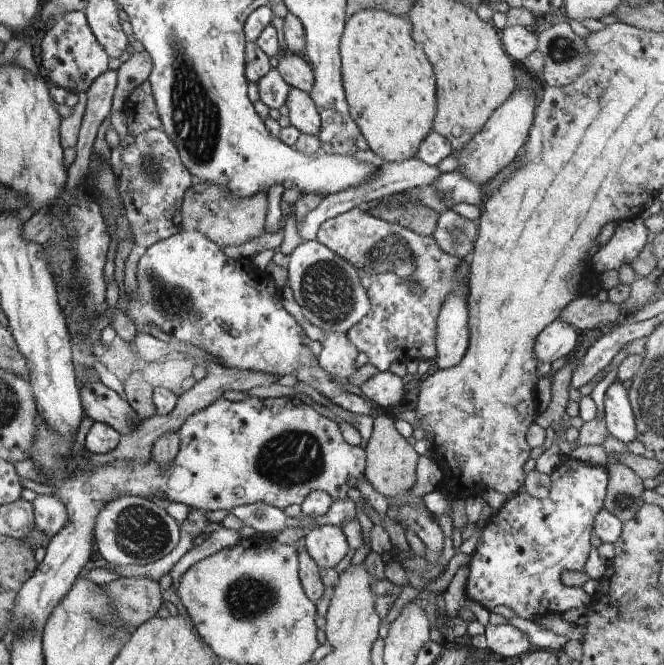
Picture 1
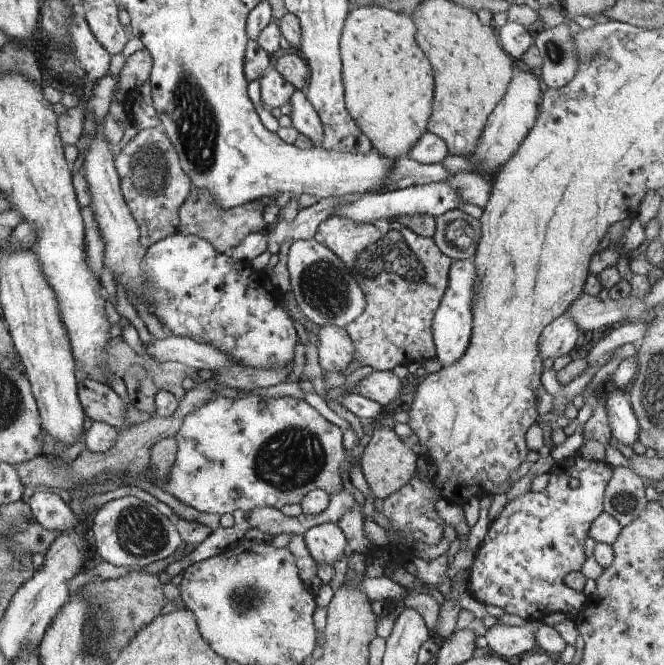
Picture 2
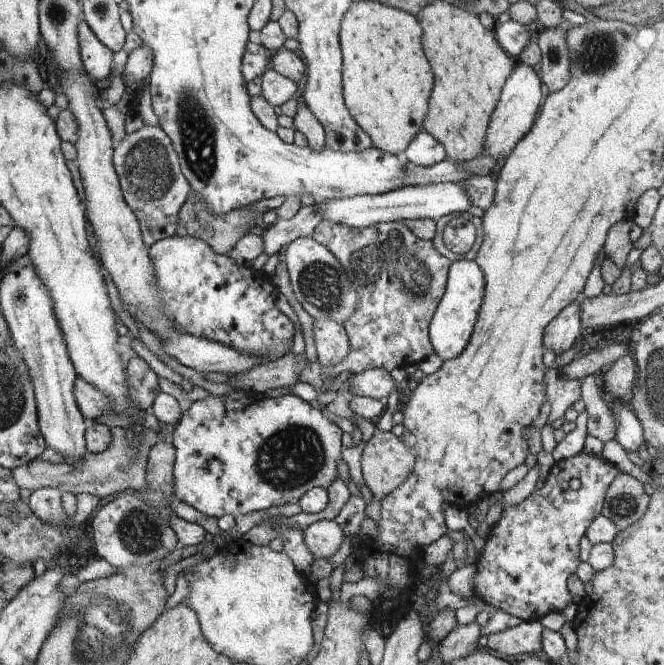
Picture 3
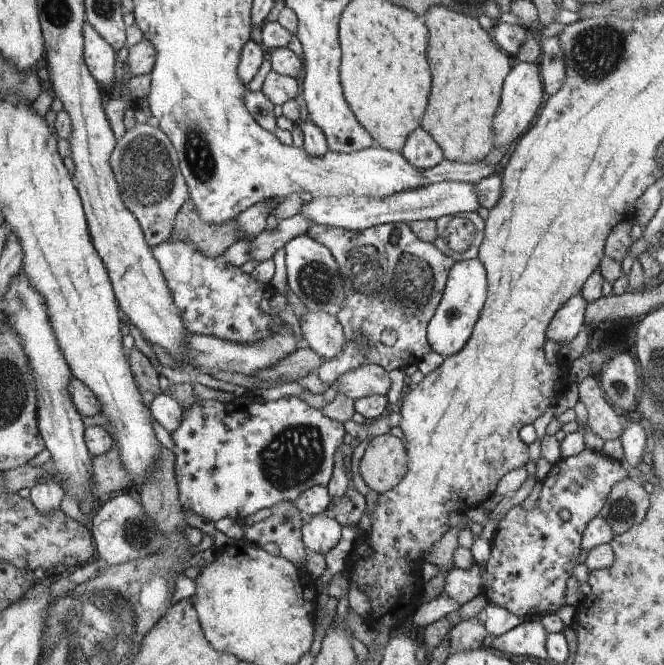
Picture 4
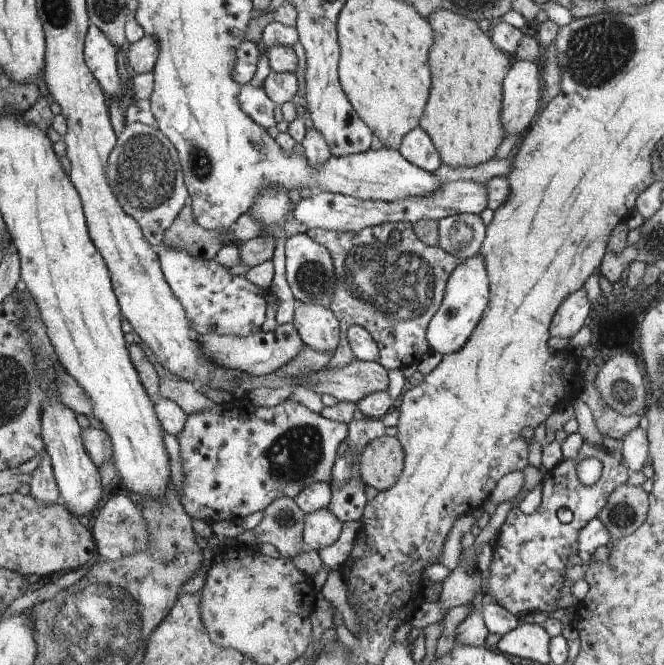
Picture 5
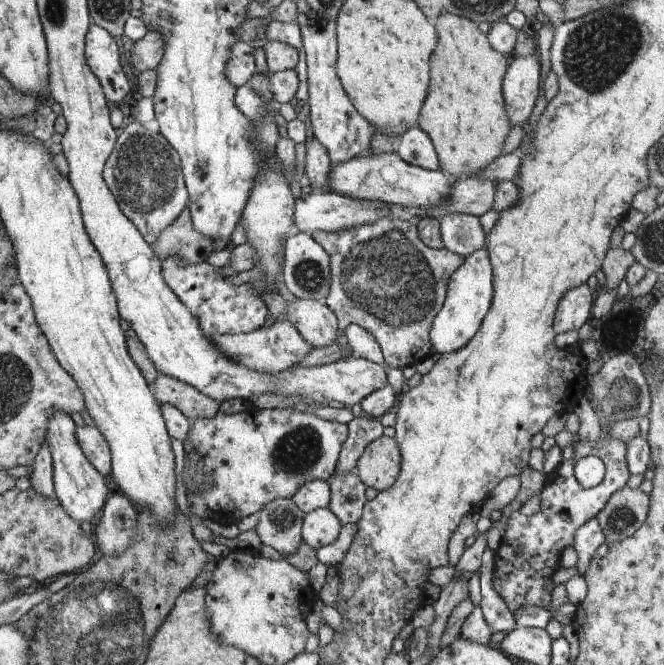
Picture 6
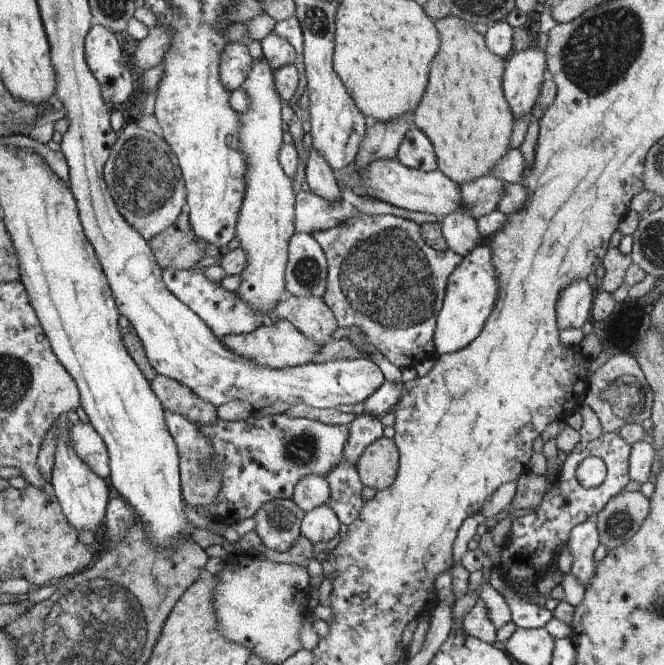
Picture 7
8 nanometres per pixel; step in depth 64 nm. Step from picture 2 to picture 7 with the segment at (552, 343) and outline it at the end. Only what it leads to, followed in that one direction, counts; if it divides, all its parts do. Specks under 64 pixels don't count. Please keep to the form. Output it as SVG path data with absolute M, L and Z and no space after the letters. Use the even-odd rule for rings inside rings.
M584 278L570 283L563 290L559 296L557 309L559 330L582 327L588 320L596 290Z

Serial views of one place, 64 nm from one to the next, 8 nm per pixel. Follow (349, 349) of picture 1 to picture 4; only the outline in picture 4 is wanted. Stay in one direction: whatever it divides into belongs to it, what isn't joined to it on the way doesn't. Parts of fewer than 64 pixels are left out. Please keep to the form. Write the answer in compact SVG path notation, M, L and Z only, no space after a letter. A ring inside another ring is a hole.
M307 309L300 322L303 338L323 361L328 362L343 352L347 337L337 317L324 311Z

